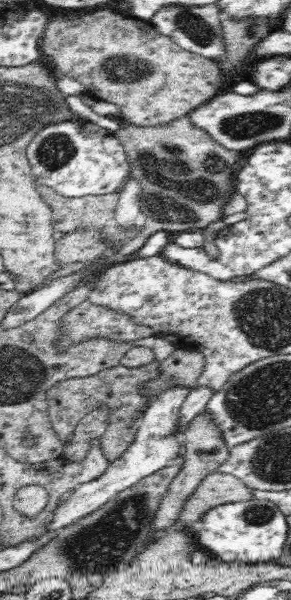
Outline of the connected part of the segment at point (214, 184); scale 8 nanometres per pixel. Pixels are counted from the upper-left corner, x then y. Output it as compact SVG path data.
M187 116L159 126L137 126L122 121L114 137L123 145L130 162L131 177L138 181L140 187L140 210L145 215L143 236L147 238L161 230L179 233L200 230L223 218L223 208L236 192L235 176L247 164L247 156L253 150L247 148L237 152L225 148L203 129L191 123Z

